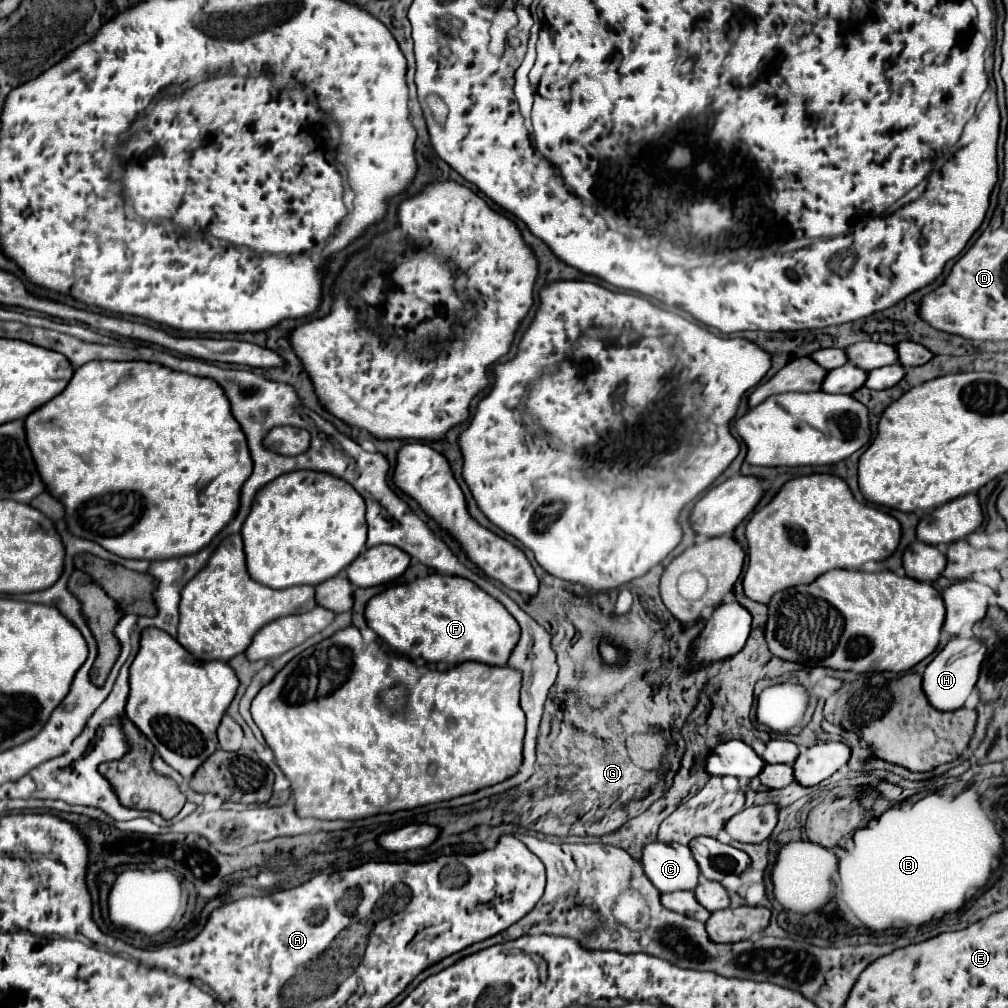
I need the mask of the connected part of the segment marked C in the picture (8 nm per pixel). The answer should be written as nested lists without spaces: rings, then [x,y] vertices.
[[[651,842],[643,848],[641,862],[647,878],[661,894],[695,890],[699,882],[699,866],[689,846]]]

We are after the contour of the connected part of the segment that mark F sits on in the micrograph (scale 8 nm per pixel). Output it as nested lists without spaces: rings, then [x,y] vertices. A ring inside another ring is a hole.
[[[431,574],[407,586],[391,586],[385,592],[373,596],[365,608],[367,626],[383,638],[397,654],[407,656],[411,660],[423,658],[425,662],[445,660],[449,664],[459,664],[465,660],[483,662],[487,666],[503,666],[519,640],[519,624],[505,610],[501,602],[491,598],[471,580],[459,576],[441,576]]]

